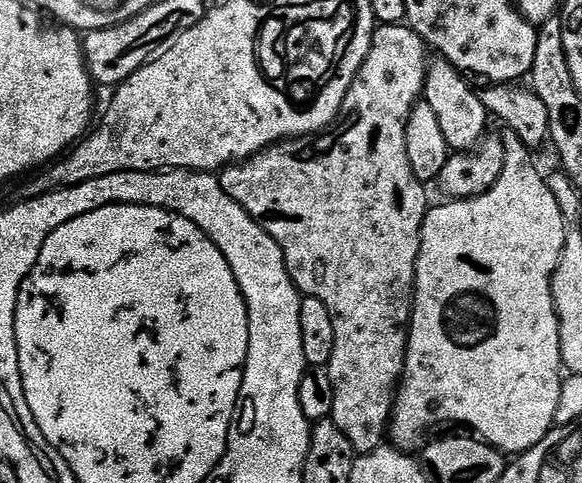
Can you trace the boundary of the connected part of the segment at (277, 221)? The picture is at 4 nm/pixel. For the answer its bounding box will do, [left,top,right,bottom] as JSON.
[218,25,429,455]

